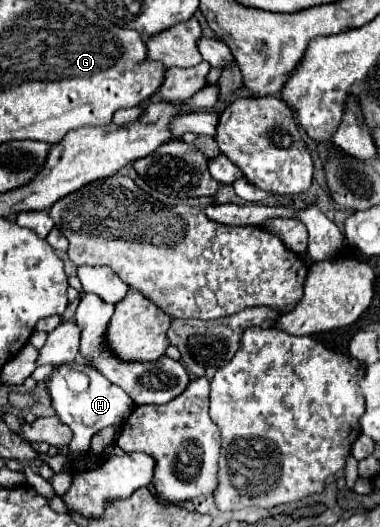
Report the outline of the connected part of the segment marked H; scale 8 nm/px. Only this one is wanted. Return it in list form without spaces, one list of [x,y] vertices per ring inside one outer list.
[[[71,362],[71,364],[61,364],[55,374],[47,380],[47,390],[53,398],[53,406],[57,416],[73,430],[73,440],[69,442],[69,460],[73,462],[79,456],[85,456],[89,450],[91,436],[107,426],[121,426],[127,416],[131,416],[135,404],[133,400],[115,386],[113,382],[107,382],[99,370],[87,366],[85,362]]]

